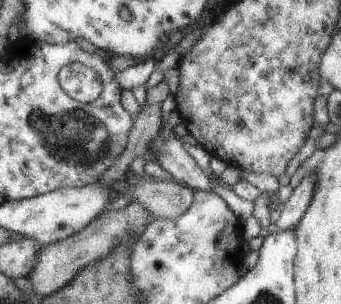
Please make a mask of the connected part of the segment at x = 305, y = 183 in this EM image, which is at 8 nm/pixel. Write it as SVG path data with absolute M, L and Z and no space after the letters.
M315 169L309 171L300 181L285 203L279 206L280 215L274 225L277 229L293 229L298 224L301 216L305 213L307 206L310 204L311 196L314 192L316 180Z

